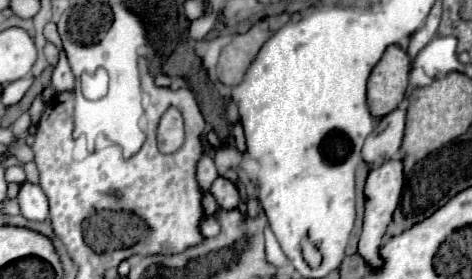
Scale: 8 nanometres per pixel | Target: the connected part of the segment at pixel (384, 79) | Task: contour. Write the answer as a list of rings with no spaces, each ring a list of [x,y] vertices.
[[[389,46],[367,82],[367,106],[373,118],[393,112],[405,96],[411,58],[401,46]]]

